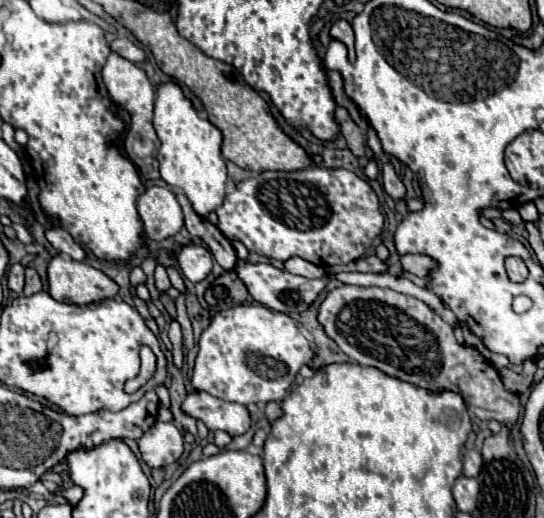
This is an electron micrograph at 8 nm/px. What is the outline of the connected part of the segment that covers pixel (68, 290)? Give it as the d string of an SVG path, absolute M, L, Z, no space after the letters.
M55 256L47 266L49 294L65 304L91 304L117 296L119 286L85 262Z

